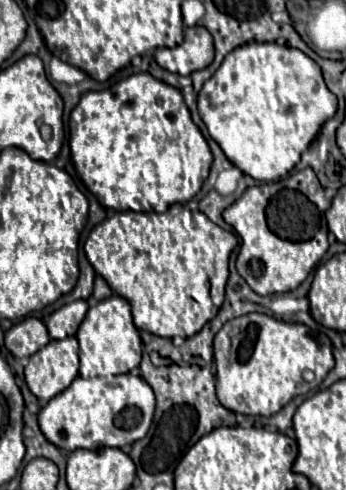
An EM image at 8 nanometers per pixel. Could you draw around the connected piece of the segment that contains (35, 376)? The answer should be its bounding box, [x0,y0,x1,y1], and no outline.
[24,337,78,401]

